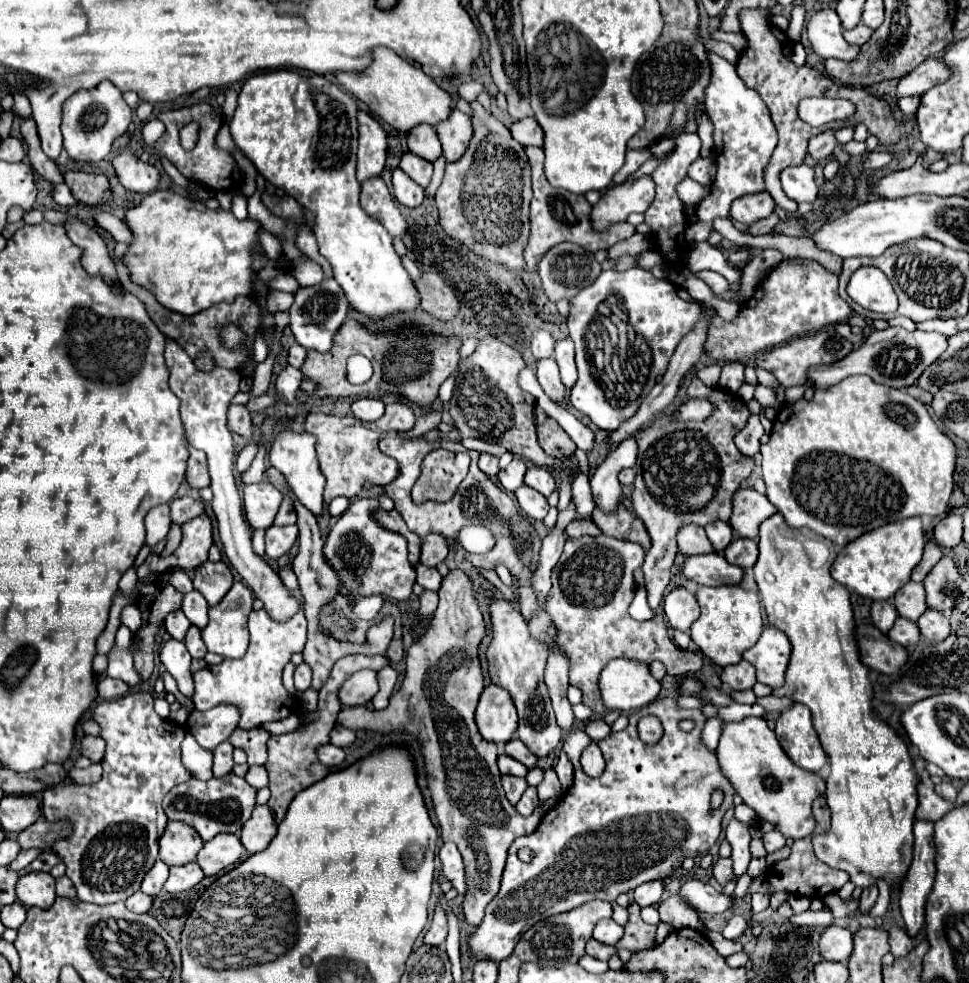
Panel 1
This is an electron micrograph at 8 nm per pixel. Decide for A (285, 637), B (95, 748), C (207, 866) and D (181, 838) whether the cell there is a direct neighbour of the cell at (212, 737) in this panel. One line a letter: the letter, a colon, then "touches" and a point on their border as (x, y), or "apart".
A: touches (226, 703)
B: apart
C: apart
D: apart

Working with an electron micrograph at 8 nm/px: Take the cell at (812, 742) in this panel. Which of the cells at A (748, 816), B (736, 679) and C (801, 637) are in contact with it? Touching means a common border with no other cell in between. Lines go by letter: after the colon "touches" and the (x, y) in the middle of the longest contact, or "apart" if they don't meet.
A: apart
B: apart
C: touches (815, 727)

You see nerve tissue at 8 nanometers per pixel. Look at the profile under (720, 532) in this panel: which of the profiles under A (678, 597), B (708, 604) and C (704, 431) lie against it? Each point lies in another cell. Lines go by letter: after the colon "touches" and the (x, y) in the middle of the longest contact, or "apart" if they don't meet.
A: apart
B: apart
C: touches (718, 520)

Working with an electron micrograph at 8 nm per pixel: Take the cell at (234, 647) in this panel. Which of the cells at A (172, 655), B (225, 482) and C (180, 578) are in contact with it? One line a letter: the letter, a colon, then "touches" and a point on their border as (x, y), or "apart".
A: apart
B: touches (248, 587)
C: apart

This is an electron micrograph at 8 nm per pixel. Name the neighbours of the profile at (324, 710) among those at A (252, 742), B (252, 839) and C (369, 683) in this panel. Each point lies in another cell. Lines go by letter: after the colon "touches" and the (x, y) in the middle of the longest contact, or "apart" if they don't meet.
A: touches (266, 750)
B: touches (273, 813)
C: touches (348, 678)

